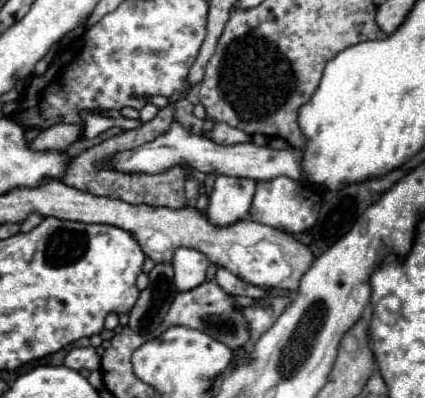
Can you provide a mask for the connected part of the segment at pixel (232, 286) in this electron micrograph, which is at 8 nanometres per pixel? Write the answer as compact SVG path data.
M218 268L218 272L216 272L216 282L222 286L222 290L226 290L226 292L232 294L232 296L252 296L252 298L256 298L256 300L262 300L262 298L268 296L268 290L244 282L242 278L234 276L234 274L232 274L230 270L226 270L226 268Z

